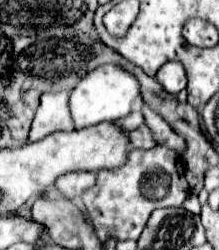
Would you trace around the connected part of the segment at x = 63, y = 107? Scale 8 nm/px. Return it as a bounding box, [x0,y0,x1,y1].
[29,91,75,141]

